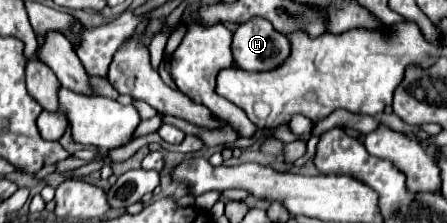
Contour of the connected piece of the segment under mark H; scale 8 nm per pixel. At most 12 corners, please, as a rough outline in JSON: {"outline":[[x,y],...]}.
{"outline":[[262,17],[234,31],[240,69],[270,71],[288,53],[288,39]]}

